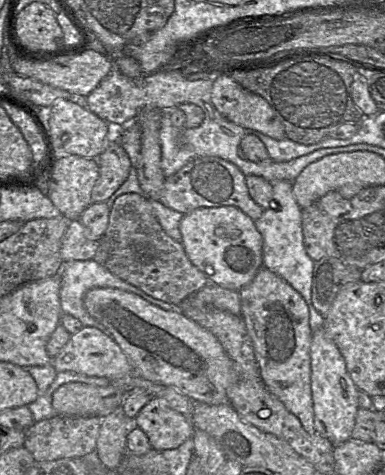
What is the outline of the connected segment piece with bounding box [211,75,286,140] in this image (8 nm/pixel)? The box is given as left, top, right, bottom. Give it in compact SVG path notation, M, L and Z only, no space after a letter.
M229 76L213 80L211 101L228 121L261 132L275 140L286 138L284 127L267 101Z

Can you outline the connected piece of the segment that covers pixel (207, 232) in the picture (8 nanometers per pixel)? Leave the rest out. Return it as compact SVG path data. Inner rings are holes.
M234 206L200 207L184 214L179 223L181 244L191 261L213 283L240 291L263 266L263 239L254 221Z

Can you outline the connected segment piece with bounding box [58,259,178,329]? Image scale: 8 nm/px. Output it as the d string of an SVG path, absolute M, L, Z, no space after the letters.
M85 260L85 261L62 261L62 268L58 274L60 278L60 305L62 314L69 314L82 323L83 326L90 326L102 329L101 325L89 315L86 311L83 303L85 294L93 288L117 288L126 292L134 293L151 304L158 306L159 308L167 311L174 311L178 309L178 305L173 305L158 299L151 297L139 288L119 279L112 274L104 265L98 263L96 260Z

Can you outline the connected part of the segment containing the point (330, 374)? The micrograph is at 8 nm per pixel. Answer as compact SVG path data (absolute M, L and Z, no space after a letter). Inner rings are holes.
M318 329L312 333L310 344L311 360L311 393L314 411L314 427L316 433L329 439L334 445L342 444L351 438L355 425L355 418L359 409L359 389L352 381L339 349L330 340L324 329Z

